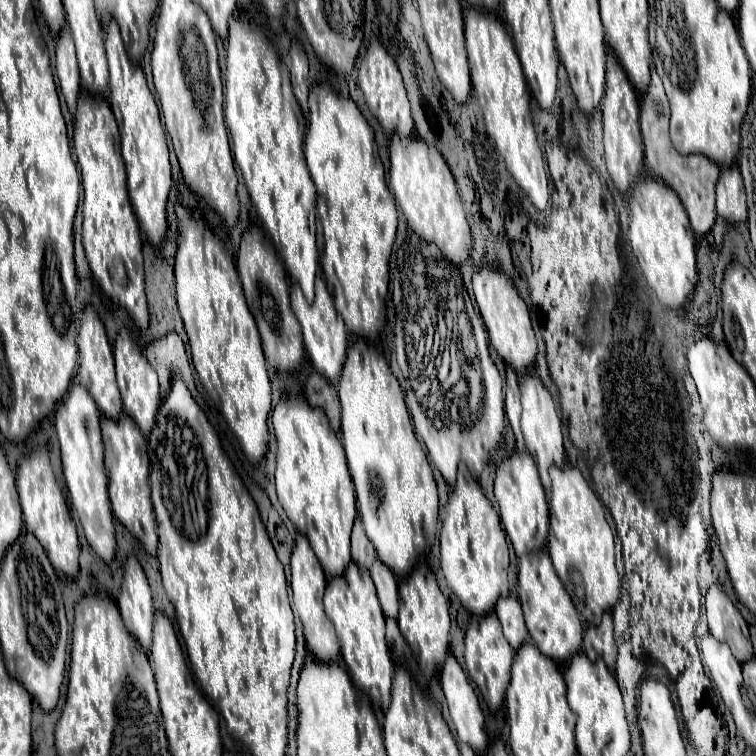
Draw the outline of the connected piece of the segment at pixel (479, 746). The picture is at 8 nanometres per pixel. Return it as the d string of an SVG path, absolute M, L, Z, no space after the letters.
M451 651L441 671L441 687L447 699L451 719L457 729L457 737L469 743L477 755L483 755L487 749L483 711L479 707L473 687L469 685L467 675L463 673L461 665L457 663Z

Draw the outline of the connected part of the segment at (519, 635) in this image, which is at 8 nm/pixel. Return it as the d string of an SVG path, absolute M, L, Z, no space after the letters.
M511 595L511 597L503 597L501 601L497 601L495 615L499 617L499 621L503 625L503 633L509 641L509 645L513 649L523 645L523 641L527 639L527 629L525 629L523 611L521 611L521 605L519 605L517 597Z

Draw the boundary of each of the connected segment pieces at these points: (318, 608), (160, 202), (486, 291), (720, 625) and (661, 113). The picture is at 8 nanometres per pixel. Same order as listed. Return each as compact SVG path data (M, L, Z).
M297 535L295 539L295 547L291 553L291 581L289 587L293 591L293 605L303 621L303 635L305 635L305 643L307 643L307 651L315 657L317 663L331 663L339 657L339 641L333 629L333 623L325 617L323 611L323 591L325 591L325 575L323 569L309 545L309 541L303 535Z
M111 19L105 27L105 49L111 73L111 109L121 133L121 155L127 169L127 191L131 207L151 245L159 245L167 233L167 195L171 189L171 165L165 131L161 125L157 103L147 87L147 79L141 67L131 65L121 41L117 23Z
M483 267L477 273L473 273L473 291L493 349L509 367L513 367L513 371L517 373L521 373L523 369L529 371L537 355L537 341L531 327L527 305L519 297L511 279L501 271L495 271L493 267Z
M711 585L705 595L705 615L709 621L709 633L715 639L725 641L739 663L753 659L749 627L731 599L717 585Z
M653 67L647 95L641 101L641 133L643 133L643 143L645 143L645 163L655 177L669 183L669 187L673 187L673 191L679 195L683 207L687 209L693 231L697 235L705 235L717 219L715 183L719 179L719 167L703 155L679 155L671 145L667 121L669 121L669 103L665 97L663 83Z

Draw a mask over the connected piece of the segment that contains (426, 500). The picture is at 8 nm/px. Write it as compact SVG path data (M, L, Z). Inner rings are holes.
M357 341L347 351L339 389L341 443L369 541L397 541L401 537L405 545L417 545L417 555L423 555L435 537L437 485L423 447L415 439L399 381L379 351L365 341Z

